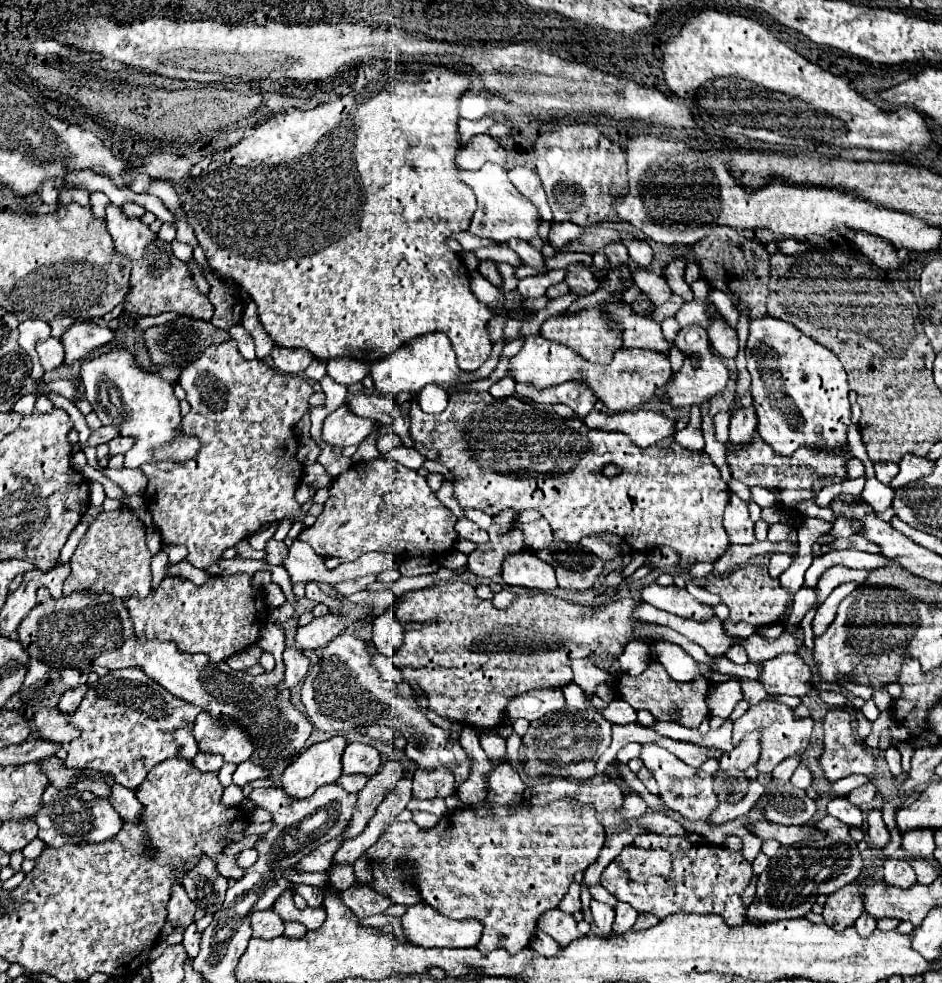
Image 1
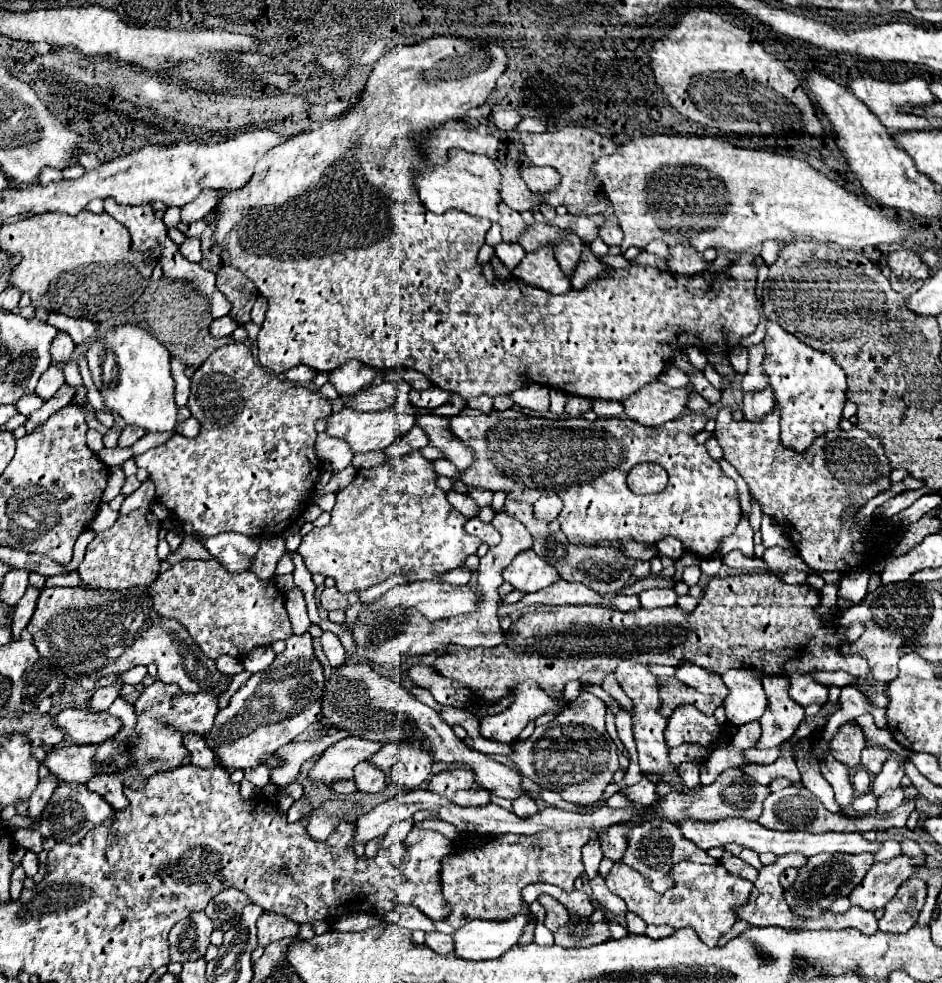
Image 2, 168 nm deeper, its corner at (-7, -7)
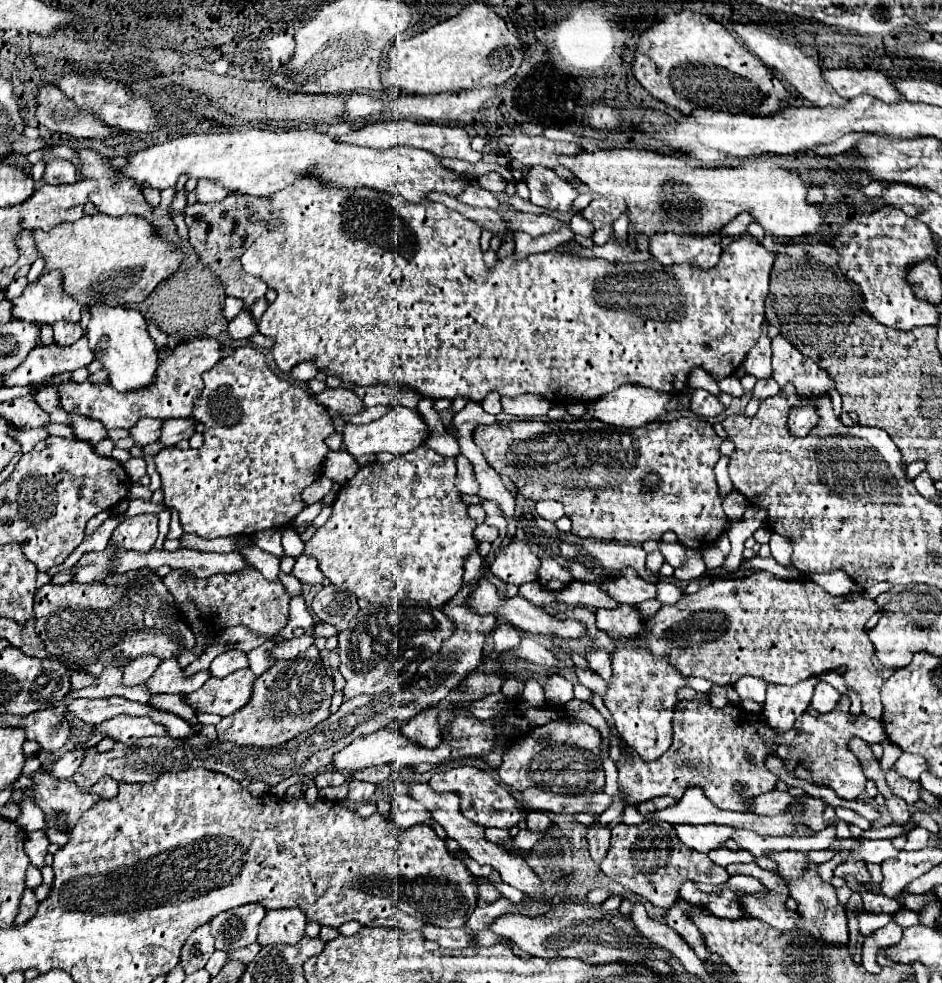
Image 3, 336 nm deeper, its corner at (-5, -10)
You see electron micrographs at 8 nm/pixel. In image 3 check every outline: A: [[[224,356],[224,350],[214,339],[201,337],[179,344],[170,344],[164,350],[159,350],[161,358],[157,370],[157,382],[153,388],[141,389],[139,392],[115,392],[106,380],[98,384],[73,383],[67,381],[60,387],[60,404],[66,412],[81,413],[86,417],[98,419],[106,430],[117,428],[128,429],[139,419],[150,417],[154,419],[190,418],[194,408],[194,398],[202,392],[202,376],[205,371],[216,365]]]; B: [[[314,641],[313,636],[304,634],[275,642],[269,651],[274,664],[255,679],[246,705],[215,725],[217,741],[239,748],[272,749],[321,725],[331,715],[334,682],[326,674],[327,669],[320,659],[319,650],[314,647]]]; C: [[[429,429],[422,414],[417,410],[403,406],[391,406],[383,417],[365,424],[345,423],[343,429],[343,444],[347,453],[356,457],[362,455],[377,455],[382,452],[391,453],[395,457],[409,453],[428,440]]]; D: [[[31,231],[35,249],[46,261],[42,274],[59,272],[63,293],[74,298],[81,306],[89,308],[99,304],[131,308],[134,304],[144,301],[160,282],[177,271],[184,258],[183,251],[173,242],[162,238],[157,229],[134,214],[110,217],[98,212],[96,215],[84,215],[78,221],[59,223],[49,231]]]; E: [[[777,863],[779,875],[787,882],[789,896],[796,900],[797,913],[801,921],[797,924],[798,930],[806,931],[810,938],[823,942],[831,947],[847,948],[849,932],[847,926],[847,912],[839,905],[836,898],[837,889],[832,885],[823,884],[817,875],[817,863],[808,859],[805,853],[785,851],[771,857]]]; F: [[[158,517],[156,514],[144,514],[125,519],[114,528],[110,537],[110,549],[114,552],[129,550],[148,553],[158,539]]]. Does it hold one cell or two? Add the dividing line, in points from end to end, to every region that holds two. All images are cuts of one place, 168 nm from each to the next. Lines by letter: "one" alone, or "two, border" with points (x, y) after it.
A: one
B: two, border (313, 644), (291, 658), (280, 659), (274, 662)
C: one
D: one
E: one
F: one

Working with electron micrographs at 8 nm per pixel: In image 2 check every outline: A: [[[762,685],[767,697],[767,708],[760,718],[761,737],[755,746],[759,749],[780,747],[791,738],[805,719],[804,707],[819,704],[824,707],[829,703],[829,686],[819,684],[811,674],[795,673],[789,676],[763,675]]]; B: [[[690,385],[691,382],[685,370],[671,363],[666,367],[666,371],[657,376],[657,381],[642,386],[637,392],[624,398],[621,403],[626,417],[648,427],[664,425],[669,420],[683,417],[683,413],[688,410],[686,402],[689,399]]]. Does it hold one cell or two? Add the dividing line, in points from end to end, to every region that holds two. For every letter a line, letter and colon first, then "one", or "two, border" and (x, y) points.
A: two, border (789, 676), (789, 695), (803, 707)
B: two, border (657, 381), (672, 387), (689, 387)

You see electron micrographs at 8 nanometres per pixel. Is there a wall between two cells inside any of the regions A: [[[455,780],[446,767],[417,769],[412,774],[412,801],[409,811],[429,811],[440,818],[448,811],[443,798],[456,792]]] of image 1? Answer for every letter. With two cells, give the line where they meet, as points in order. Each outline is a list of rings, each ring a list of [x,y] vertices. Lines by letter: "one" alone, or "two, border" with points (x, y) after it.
A: two, border (442, 798), (427, 799), (412, 799)

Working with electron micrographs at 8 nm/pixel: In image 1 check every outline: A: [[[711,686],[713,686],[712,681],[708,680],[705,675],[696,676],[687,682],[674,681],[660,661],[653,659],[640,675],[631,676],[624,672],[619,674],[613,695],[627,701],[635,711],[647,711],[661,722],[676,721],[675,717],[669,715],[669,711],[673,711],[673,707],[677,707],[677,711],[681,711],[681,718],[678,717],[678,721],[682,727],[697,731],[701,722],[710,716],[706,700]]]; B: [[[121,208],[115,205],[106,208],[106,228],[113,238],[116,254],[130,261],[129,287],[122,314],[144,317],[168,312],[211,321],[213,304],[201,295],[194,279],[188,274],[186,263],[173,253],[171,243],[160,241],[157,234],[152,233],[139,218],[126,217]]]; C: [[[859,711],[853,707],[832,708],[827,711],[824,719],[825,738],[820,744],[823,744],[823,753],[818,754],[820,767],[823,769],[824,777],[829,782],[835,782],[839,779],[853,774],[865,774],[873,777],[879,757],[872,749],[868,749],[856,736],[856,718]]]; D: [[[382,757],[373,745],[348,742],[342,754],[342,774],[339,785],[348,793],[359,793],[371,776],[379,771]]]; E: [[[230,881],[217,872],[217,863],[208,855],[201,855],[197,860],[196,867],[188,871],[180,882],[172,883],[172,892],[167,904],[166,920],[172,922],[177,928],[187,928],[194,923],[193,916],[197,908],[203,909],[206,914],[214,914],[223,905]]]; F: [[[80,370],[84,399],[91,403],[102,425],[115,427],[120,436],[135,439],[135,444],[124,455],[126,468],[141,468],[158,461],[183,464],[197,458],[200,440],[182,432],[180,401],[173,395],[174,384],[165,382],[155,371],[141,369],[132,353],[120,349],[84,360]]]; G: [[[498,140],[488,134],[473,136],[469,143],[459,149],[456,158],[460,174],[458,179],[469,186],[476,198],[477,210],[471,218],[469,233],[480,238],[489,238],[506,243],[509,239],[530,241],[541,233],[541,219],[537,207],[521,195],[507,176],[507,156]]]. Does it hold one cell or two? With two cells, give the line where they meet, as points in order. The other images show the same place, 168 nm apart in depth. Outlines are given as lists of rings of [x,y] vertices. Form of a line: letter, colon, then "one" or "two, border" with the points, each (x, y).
A: one
B: one
C: one
D: two, border (342, 774), (362, 773), (370, 776)
E: two, border (180, 882), (187, 896), (198, 907)
F: one
G: two, border (504, 167), (488, 161), (476, 170), (460, 170)

